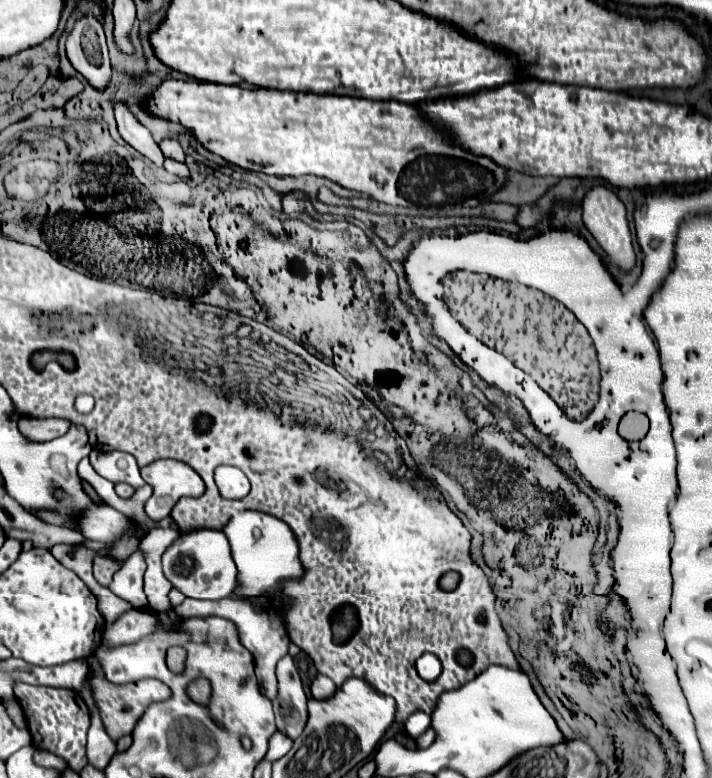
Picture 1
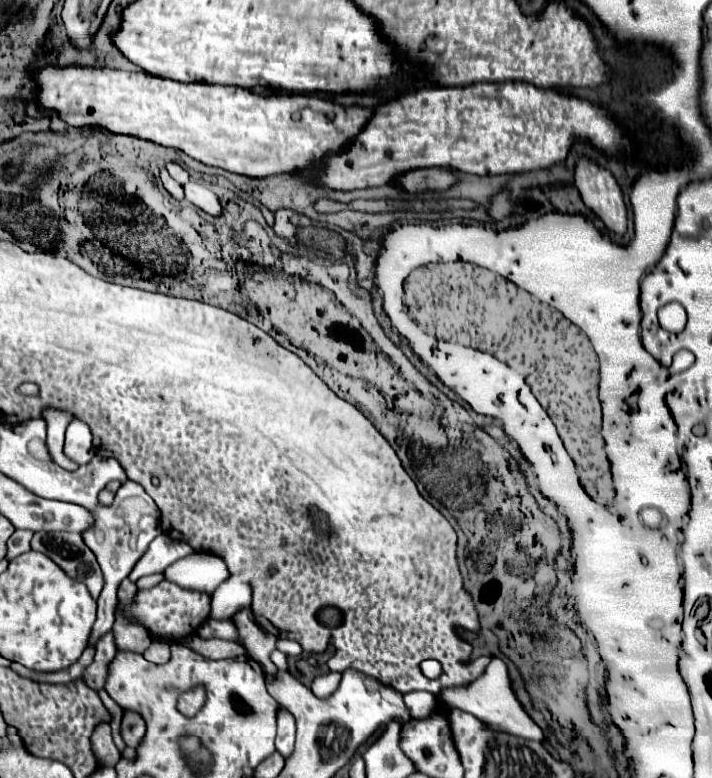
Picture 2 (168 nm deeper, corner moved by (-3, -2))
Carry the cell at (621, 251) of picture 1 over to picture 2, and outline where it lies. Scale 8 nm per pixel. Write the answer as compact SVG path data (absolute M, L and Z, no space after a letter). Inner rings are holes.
M581 156L575 162L575 186L583 202L601 216L603 224L623 234L627 230L627 208L613 174L597 162Z

